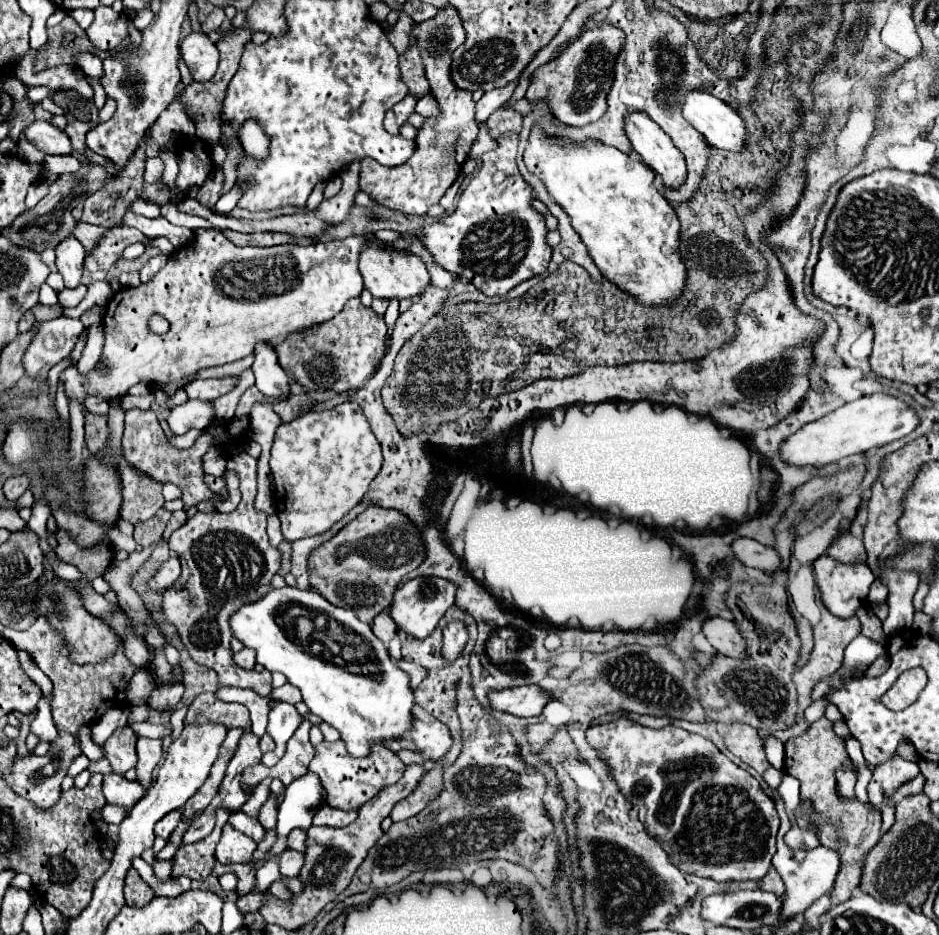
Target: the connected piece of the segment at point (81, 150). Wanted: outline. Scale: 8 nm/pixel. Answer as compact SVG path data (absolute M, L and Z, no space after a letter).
M56 91L50 99L64 109L64 115L68 119L66 131L70 135L74 151L84 163L90 163L86 159L86 133L88 129L100 125L98 107L94 105L94 99L84 99L76 91Z

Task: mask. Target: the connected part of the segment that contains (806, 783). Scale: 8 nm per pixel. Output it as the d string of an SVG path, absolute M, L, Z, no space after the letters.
M826 717L814 721L810 729L796 739L790 739L786 743L786 773L800 781L800 801L810 801L810 811L802 815L802 811L796 807L796 823L808 825L808 817L816 815L816 821L820 825L820 841L824 847L836 849L840 853L840 873L836 877L834 889L832 889L832 905L844 903L852 897L852 893L858 889L862 879L862 865L868 851L880 841L880 813L876 813L872 807L862 805L858 799L852 801L836 801L836 767L844 765L848 761L846 743L842 737L838 737L832 731L832 721Z

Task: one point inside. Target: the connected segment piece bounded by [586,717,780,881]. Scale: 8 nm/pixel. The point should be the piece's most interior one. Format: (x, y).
(711, 817)

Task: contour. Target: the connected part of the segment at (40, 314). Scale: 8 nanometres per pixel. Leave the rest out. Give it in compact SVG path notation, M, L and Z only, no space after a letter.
M38 303L31 309L31 311L34 313L37 321L42 322L61 316L61 308L62 306L59 303L56 303L52 306L45 306L41 303Z

